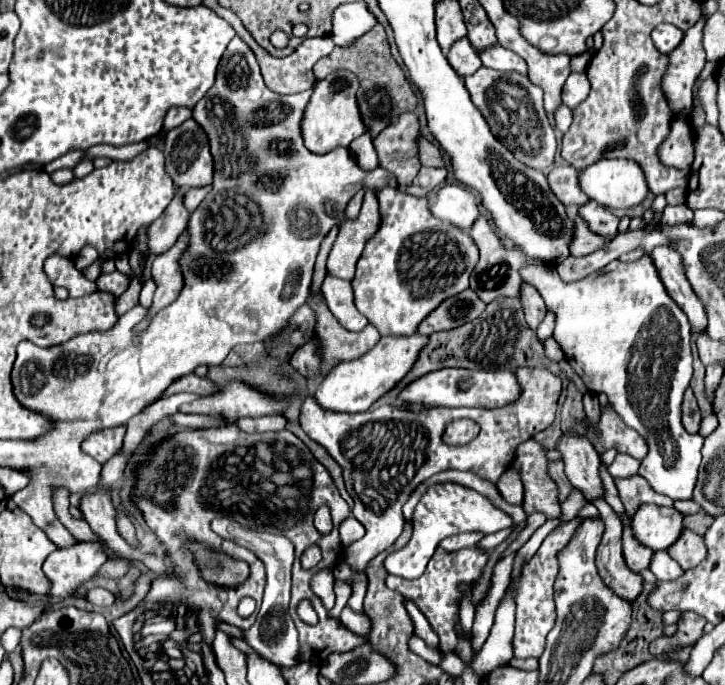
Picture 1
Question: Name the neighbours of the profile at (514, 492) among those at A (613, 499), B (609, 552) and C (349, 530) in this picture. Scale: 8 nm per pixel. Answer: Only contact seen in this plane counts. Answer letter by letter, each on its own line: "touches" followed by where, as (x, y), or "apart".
A: apart
B: apart
C: apart

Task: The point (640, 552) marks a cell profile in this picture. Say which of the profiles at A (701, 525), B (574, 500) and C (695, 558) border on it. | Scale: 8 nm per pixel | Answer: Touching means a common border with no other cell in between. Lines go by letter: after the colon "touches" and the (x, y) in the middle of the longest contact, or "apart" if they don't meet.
A: apart
B: apart
C: apart

